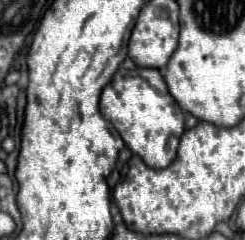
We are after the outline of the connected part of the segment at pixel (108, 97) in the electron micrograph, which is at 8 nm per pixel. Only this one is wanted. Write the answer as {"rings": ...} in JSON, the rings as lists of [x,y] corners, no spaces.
{"rings":[[[120,68],[100,96],[102,116],[116,128],[126,146],[150,168],[166,168],[176,160],[178,142],[184,134],[184,112],[170,96],[168,86],[154,68]]]}

